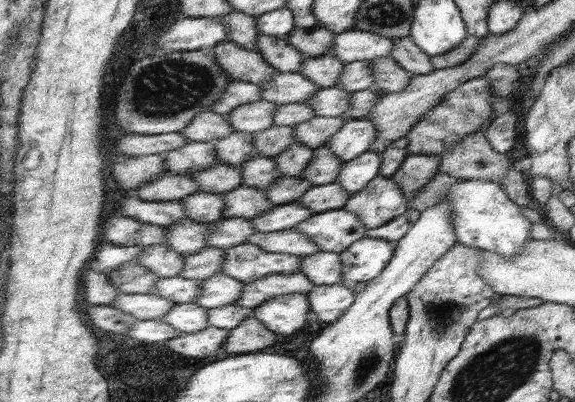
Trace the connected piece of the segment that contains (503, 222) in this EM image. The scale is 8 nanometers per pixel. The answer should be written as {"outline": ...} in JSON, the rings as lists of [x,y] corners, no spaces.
{"outline":[[[482,179],[460,181],[452,189],[448,189],[442,202],[448,202],[452,206],[450,222],[454,224],[457,242],[464,245],[494,251],[508,259],[518,255],[524,249],[524,245],[532,239],[530,236],[532,223],[522,216],[522,209],[517,202],[494,181],[482,181]]]}

